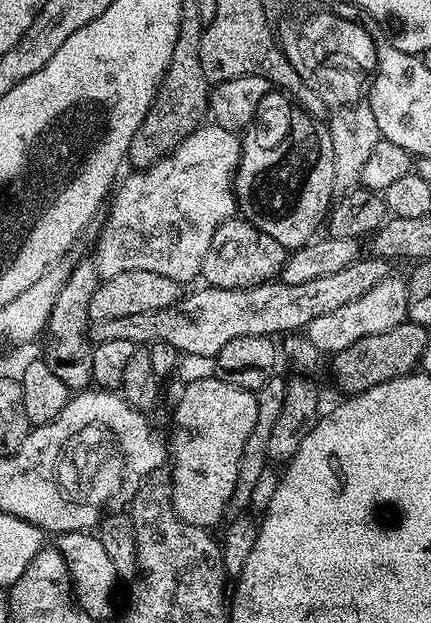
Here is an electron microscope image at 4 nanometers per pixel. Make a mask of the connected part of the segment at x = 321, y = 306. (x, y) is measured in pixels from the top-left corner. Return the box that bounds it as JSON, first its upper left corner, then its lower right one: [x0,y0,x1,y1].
[88,258,388,358]

